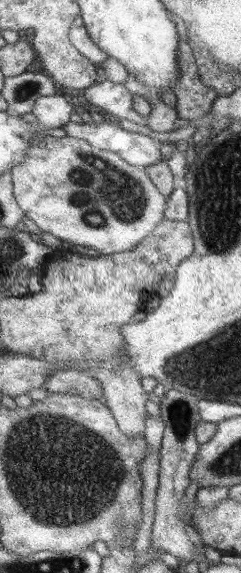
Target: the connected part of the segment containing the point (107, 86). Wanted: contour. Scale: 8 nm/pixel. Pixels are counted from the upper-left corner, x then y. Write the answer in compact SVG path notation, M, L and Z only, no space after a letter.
M99 78L92 86L84 89L84 97L87 103L93 105L93 107L97 107L99 111L102 111L102 113L99 113L98 117L111 117L115 121L124 120L133 124L145 126L145 119L133 111L131 93L129 93L121 83L113 83L110 80Z

